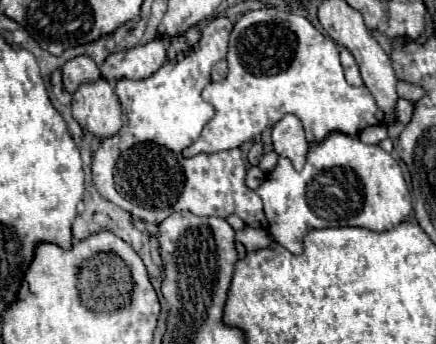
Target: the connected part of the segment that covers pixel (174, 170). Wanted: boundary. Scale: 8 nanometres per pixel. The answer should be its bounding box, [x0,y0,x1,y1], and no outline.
[93,18,267,228]

